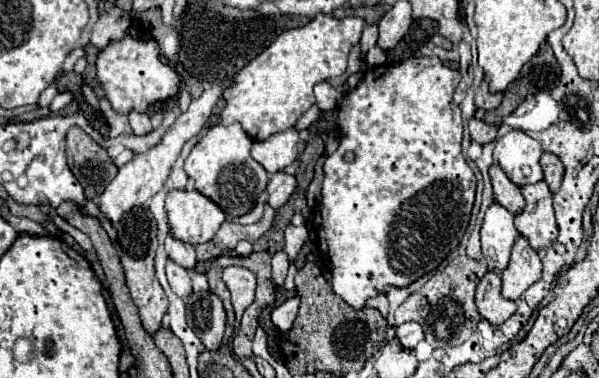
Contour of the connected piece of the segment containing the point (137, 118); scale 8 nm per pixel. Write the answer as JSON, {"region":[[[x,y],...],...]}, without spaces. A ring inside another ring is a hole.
{"region":[[[132,110],[132,112],[128,114],[128,118],[130,118],[130,126],[132,126],[134,134],[146,134],[146,132],[150,132],[150,130],[152,130],[150,116],[148,116],[148,114]]]}

